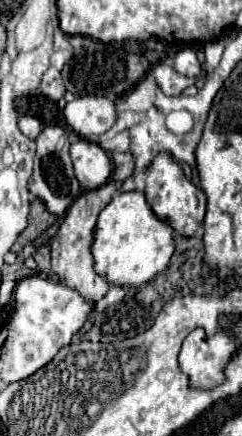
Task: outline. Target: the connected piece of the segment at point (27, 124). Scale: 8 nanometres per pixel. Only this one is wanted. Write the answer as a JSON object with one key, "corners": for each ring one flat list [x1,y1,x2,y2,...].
{"corners":[[24,115,18,125,20,125,22,133,26,137,30,137,30,139,36,139,40,135,40,129,42,129,42,123,36,117,32,117,32,115]]}

